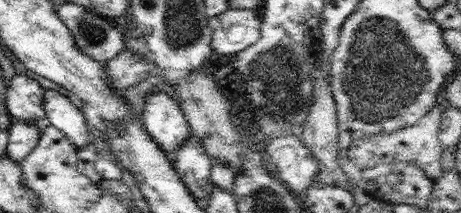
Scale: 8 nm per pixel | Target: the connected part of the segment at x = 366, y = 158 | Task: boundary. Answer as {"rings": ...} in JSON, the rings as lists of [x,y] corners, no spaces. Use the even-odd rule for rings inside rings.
{"rings":[[[435,103],[431,106],[429,114],[425,114],[417,123],[411,127],[404,127],[400,132],[393,132],[389,135],[373,135],[373,137],[353,139],[349,145],[349,158],[357,164],[357,168],[374,171],[380,169],[383,163],[392,163],[392,161],[409,161],[415,166],[421,168],[432,179],[436,180],[445,173],[441,165],[441,153],[444,148],[439,141],[439,126],[441,121],[441,105]]]}

